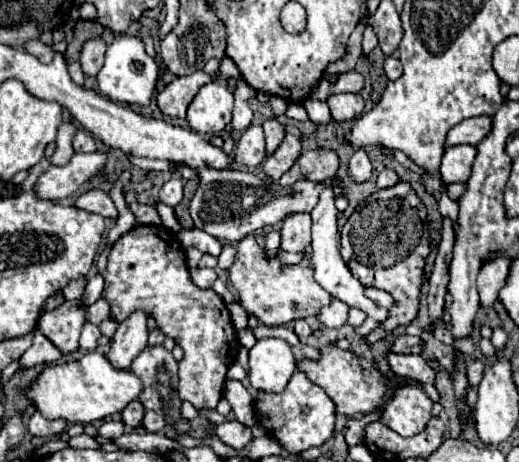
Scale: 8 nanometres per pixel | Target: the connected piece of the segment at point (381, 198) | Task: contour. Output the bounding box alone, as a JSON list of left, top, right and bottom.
[341,181,429,343]

